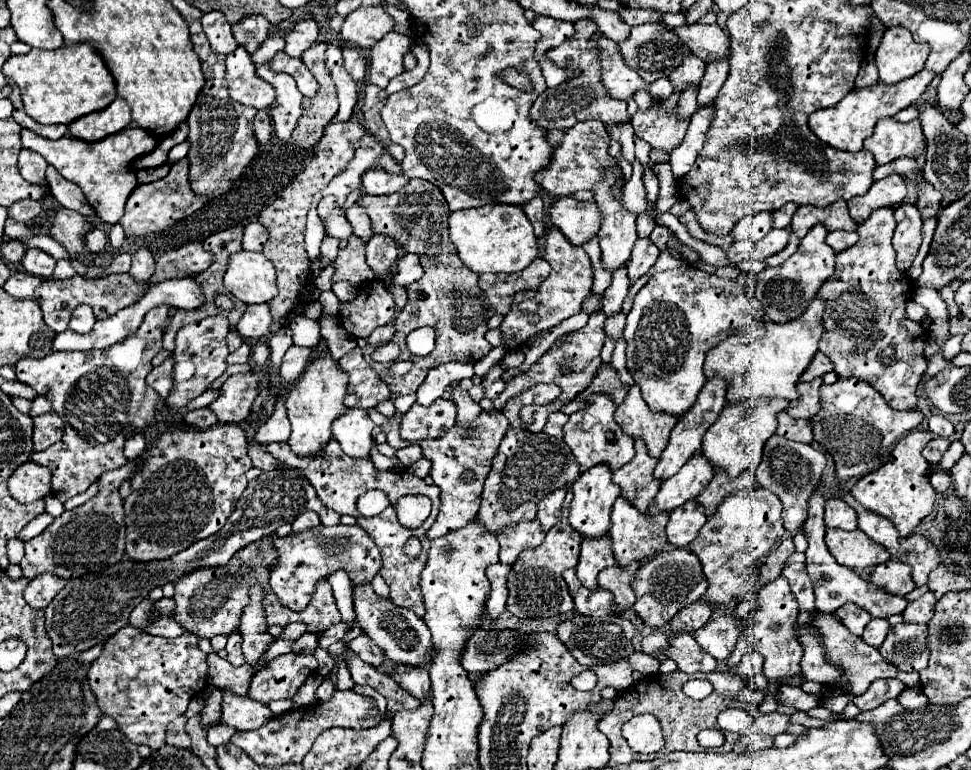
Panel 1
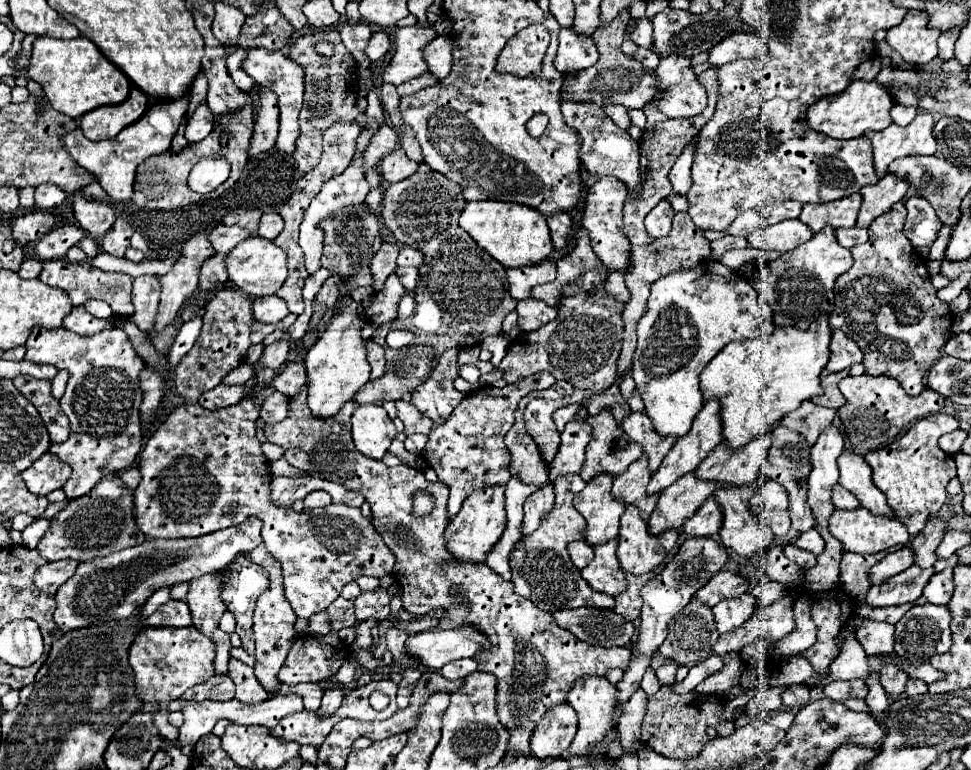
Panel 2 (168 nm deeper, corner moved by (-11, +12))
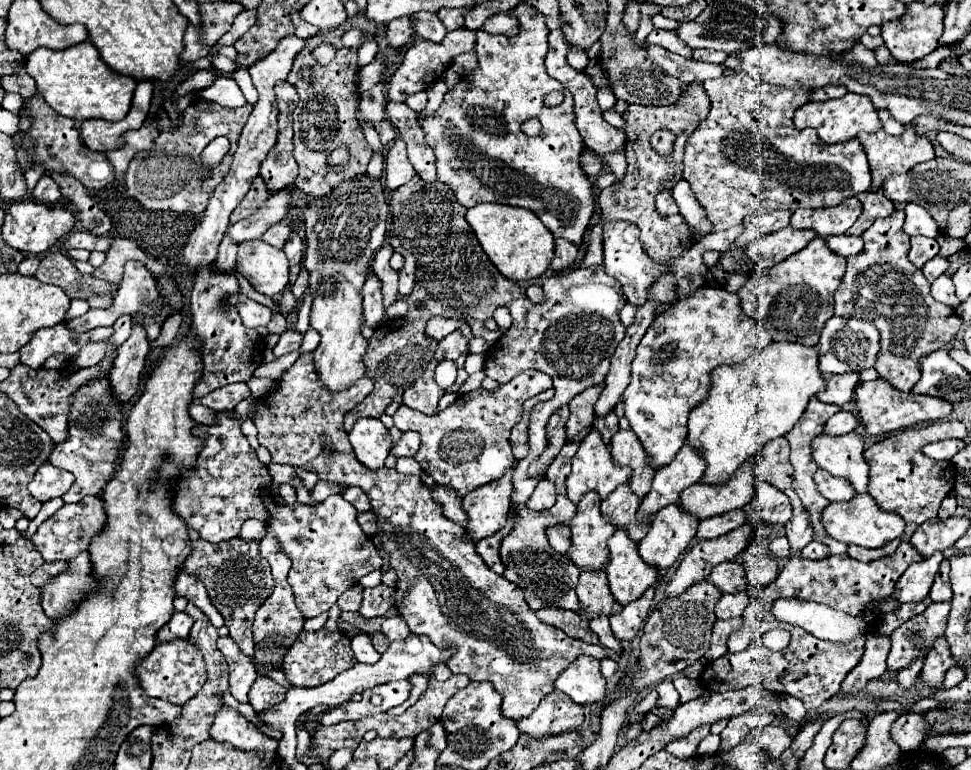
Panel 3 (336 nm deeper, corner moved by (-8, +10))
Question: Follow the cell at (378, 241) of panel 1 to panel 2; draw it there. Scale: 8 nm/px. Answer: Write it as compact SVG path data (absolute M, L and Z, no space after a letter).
M383 242L381 248L379 248L379 252L373 256L369 270L371 270L371 274L373 274L373 286L371 286L371 288L375 290L375 294L377 294L379 290L383 290L387 276L395 272L395 268L397 268L397 264L395 264L397 254L399 254L399 244Z

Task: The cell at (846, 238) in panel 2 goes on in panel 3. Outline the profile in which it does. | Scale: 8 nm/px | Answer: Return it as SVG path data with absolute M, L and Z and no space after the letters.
M842 234L842 236L828 236L826 238L828 242L828 248L844 258L852 256L852 254L858 254L862 248L864 248L864 240L862 236L848 236L848 234Z

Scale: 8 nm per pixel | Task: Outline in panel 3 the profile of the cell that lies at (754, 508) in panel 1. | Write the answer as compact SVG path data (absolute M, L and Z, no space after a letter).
M756 482L752 508L768 524L786 524L792 516L792 506L788 496L778 488L772 488L772 484L768 482Z

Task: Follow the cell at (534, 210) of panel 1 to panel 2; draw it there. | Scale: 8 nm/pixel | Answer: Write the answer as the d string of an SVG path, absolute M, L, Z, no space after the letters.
M555 214L555 216L547 216L547 224L551 228L551 238L557 250L565 250L569 244L569 234L571 234L571 218L569 214Z

